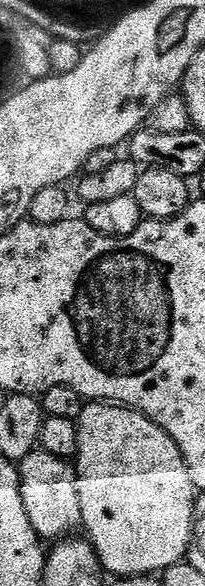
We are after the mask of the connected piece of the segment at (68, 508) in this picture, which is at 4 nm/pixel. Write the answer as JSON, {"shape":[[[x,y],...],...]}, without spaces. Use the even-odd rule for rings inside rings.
{"shape":[[[34,451],[20,461],[19,472],[23,507],[27,507],[27,519],[31,519],[37,536],[45,543],[68,538],[72,534],[69,532],[81,525],[76,468],[64,457]]]}

